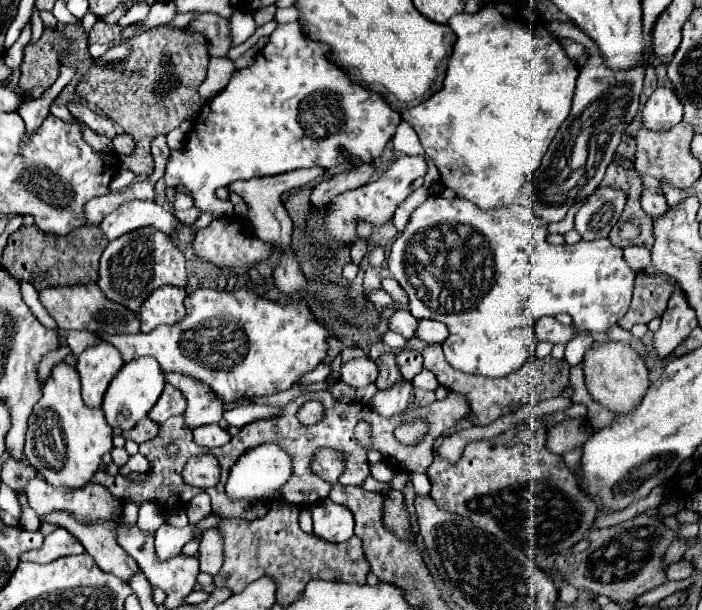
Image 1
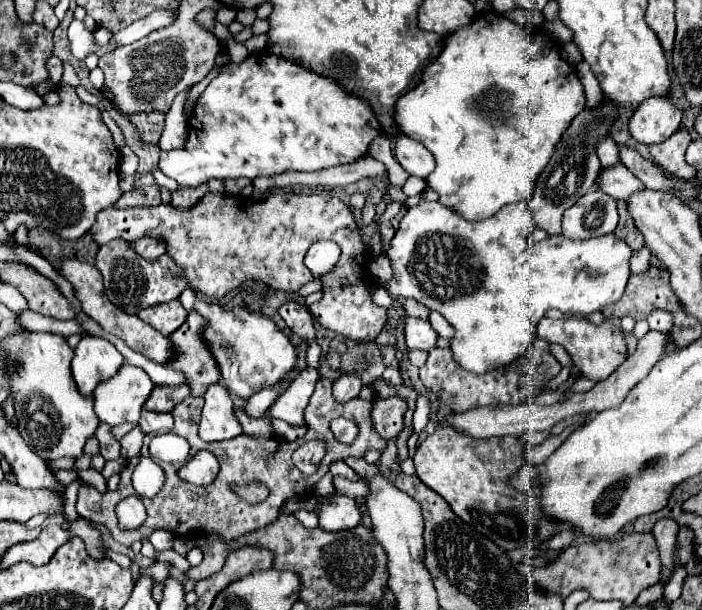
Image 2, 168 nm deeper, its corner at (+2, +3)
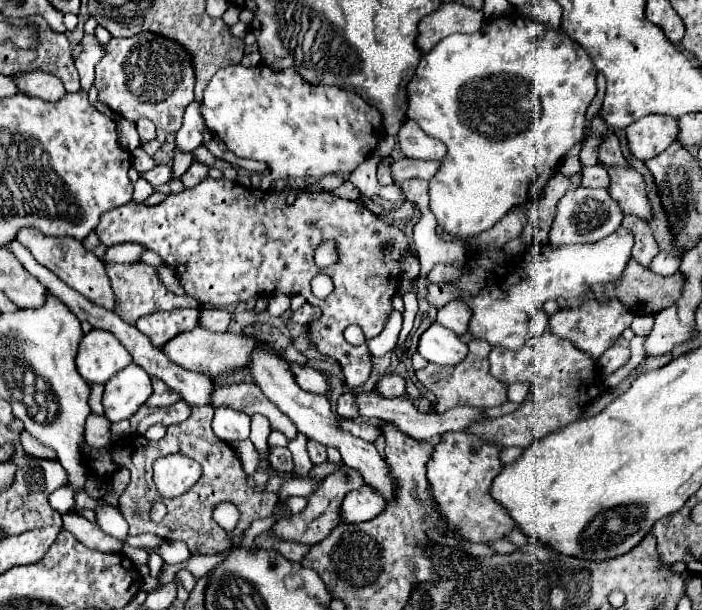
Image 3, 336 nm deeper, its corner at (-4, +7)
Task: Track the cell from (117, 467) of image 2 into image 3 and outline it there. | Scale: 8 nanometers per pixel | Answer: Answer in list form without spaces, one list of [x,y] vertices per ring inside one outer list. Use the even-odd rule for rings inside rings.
[[[59,487],[59,489],[55,489],[51,495],[49,495],[49,505],[55,509],[55,511],[59,511],[59,513],[65,513],[65,511],[69,511],[73,505],[75,505],[75,499],[73,499],[73,495],[75,495],[75,489],[73,487]]]

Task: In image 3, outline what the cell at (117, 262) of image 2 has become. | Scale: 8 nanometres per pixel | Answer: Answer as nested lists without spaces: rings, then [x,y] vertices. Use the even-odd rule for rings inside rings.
[[[121,263],[121,265],[107,265],[107,275],[111,279],[111,287],[115,293],[115,309],[113,313],[121,317],[125,323],[135,325],[135,321],[143,315],[155,313],[155,311],[169,311],[169,309],[183,309],[183,307],[201,307],[201,303],[195,297],[179,297],[175,293],[169,295],[169,291],[161,285],[155,267],[149,267],[145,263]]]

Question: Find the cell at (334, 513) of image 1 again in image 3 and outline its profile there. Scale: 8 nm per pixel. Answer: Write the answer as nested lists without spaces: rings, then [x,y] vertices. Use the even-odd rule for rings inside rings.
[[[361,485],[361,489],[345,495],[341,509],[345,523],[369,521],[385,509],[385,499],[371,485]]]

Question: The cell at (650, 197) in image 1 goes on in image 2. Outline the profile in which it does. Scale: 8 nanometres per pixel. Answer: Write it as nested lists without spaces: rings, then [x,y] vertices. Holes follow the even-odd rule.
[[[615,165],[601,171],[601,191],[615,199],[629,199],[633,193],[643,189],[645,185],[625,165]]]

